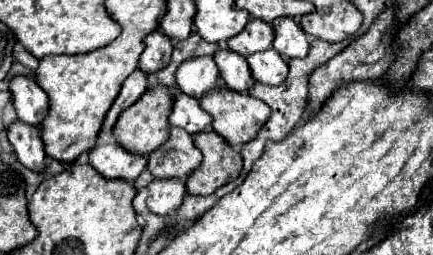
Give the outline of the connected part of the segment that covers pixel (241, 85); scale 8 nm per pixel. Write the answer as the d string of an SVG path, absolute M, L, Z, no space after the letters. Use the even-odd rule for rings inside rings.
M226 48L218 50L214 54L214 60L218 64L222 80L234 92L248 92L256 84L256 80L252 78L252 72L250 72L250 66L248 66L246 58L238 56L236 52L230 52Z

